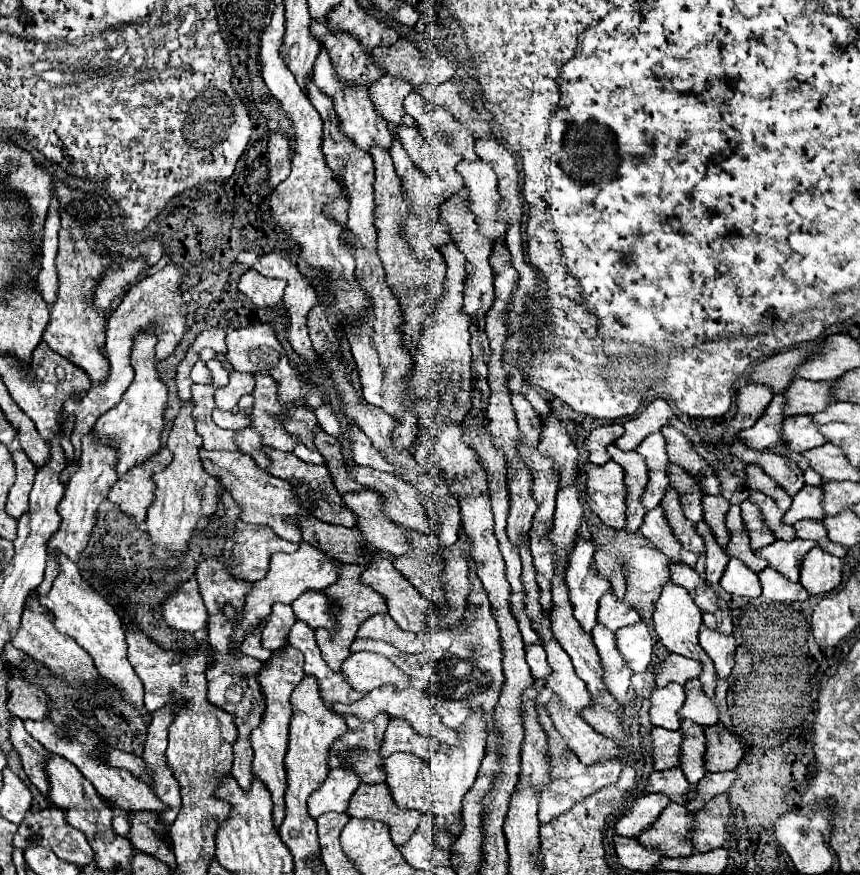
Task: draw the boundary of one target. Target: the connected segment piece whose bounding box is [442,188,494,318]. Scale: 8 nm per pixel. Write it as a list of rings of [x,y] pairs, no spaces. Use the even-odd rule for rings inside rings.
[[[466,188],[454,194],[454,200],[448,200],[444,204],[444,220],[450,224],[450,236],[456,240],[458,248],[466,254],[466,288],[464,288],[464,312],[470,314],[472,318],[476,316],[478,308],[482,306],[482,296],[488,292],[488,298],[494,298],[494,272],[492,266],[488,264],[488,256],[492,252],[494,240],[482,236],[478,232],[478,222],[474,214],[468,208],[468,198],[466,198]]]

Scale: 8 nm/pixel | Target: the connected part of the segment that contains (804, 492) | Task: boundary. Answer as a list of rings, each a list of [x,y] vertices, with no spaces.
[[[822,484],[818,486],[804,486],[796,496],[790,506],[790,510],[784,514],[786,524],[796,524],[802,518],[814,518],[822,520],[824,506],[822,506]]]

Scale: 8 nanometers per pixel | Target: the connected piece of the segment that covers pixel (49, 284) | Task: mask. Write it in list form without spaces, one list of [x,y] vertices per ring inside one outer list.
[[[50,232],[44,240],[42,256],[38,260],[38,294],[46,298],[46,304],[52,308],[56,298],[56,250],[58,250],[58,232]]]

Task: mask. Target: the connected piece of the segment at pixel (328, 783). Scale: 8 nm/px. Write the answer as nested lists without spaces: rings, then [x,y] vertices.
[[[332,768],[324,784],[308,798],[310,816],[318,818],[324,812],[344,812],[350,804],[354,788],[362,784],[358,772],[346,768]]]

